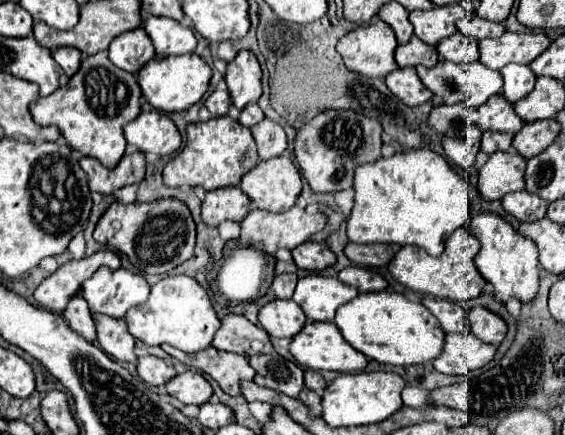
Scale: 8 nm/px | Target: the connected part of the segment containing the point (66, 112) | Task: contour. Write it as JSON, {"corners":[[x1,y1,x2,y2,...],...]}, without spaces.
{"corners":[[99,51,91,57,83,57,79,71,57,93,37,97,31,103,31,115,35,123,59,127,71,149,99,159,105,167,115,167,125,153,123,125,139,115,139,99,141,89,137,77,115,67,109,61,107,51]]}

